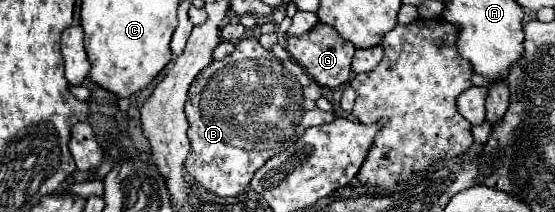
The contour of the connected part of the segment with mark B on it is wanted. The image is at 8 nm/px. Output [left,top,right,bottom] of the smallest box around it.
[184,38,334,196]

